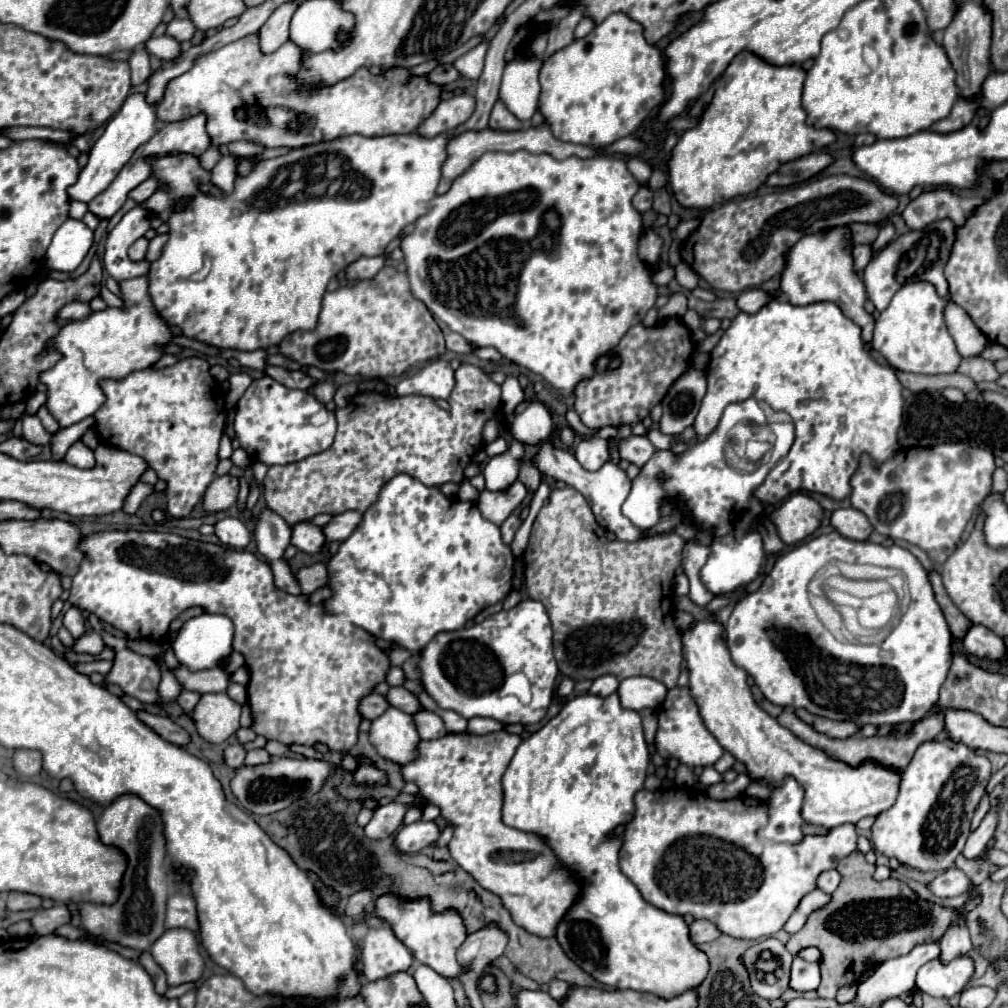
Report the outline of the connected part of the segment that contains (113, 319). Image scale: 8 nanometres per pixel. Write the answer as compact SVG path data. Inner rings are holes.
M139 276L133 280L123 280L119 282L123 290L123 300L125 300L125 310L119 308L107 308L103 312L93 312L85 320L75 320L69 322L67 326L61 328L59 336L55 338L55 348L61 350L63 358L47 372L41 374L41 382L47 384L47 410L51 416L59 422L61 428L73 426L75 422L81 422L83 418L95 414L103 404L105 404L105 392L101 388L103 380L123 380L135 370L145 370L151 364L159 360L163 354L163 346L171 340L171 332L167 324L157 316L153 302L147 296L147 276Z

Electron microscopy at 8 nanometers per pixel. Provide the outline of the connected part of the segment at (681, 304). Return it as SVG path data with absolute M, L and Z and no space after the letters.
M677 292L677 294L671 294L669 302L659 310L659 320L669 316L683 316L685 312L687 312L687 296Z

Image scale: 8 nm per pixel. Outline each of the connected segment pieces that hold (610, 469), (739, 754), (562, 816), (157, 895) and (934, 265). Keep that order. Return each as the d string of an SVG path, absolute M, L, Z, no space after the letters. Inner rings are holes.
M543 442L543 444L539 446L539 452L537 452L537 468L539 468L543 474L547 474L547 476L551 476L551 478L555 478L555 480L559 480L559 482L565 482L565 484L573 486L575 490L579 490L579 492L585 496L585 500L589 502L589 506L591 506L591 510L593 510L597 522L599 522L605 530L611 530L611 532L617 536L617 540L637 542L637 540L641 540L641 538L649 538L649 536L655 536L655 534L663 534L663 532L667 532L667 530L671 530L671 528L675 526L684 524L684 519L677 506L673 506L673 504L661 504L661 506L659 506L661 518L659 518L659 522L657 522L653 528L641 530L641 528L633 526L631 520L627 520L627 518L621 514L621 504L625 502L625 498L627 498L629 492L631 492L631 480L629 480L627 472L625 472L621 466L613 464L613 462L603 464L597 472L587 472L585 468L581 468L581 464L575 460L575 456L573 456L571 452L557 450L557 448L553 448L549 442Z
M715 618L701 620L691 630L683 632L683 658L689 668L689 690L699 704L707 730L735 756L735 760L745 764L749 778L755 782L763 780L775 788L783 786L787 776L795 778L805 790L801 816L813 826L833 828L847 822L855 824L865 816L879 816L889 810L899 796L901 772L875 760L865 760L859 766L843 764L825 750L799 740L791 730L783 728L755 704L747 684L747 672L733 664L727 644L721 640L721 632L723 628Z
M595 694L575 696L565 702L555 718L519 744L507 772L503 774L503 822L517 830L545 836L559 860L575 868L577 876L587 882L583 886L581 900L571 908L571 912L567 912L557 928L557 940L565 954L607 988L631 988L671 1000L697 988L707 978L709 958L693 944L689 924L683 916L663 912L645 902L635 884L621 874L617 862L621 840L619 836L609 838L615 826L631 820L635 812L633 796L643 788L647 766L649 748L643 736L641 716L635 710L621 708L619 694L611 694L607 698Z
M123 794L105 806L97 830L105 844L113 844L127 854L129 868L123 876L121 896L113 906L81 904L81 926L93 936L103 936L133 950L147 950L165 932L165 904L171 892L161 812L135 794Z
M951 220L933 222L933 224L929 224L929 230L907 232L907 234L899 236L897 240L893 240L891 244L887 244L881 252L875 254L875 258L863 270L863 282L865 282L865 290L867 290L869 300L875 304L875 308L879 312L883 312L887 308L893 294L903 284L911 284L917 280L929 280L937 288L939 296L947 296L949 286L943 276L943 266L945 266L949 250L951 250L953 228L955 228L955 224Z

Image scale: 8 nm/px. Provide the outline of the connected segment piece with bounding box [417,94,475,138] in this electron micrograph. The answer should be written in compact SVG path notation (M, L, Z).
M457 94L449 100L441 100L441 104L435 108L435 112L419 126L419 134L433 138L441 132L455 130L459 124L463 124L475 110L475 98L471 94Z

